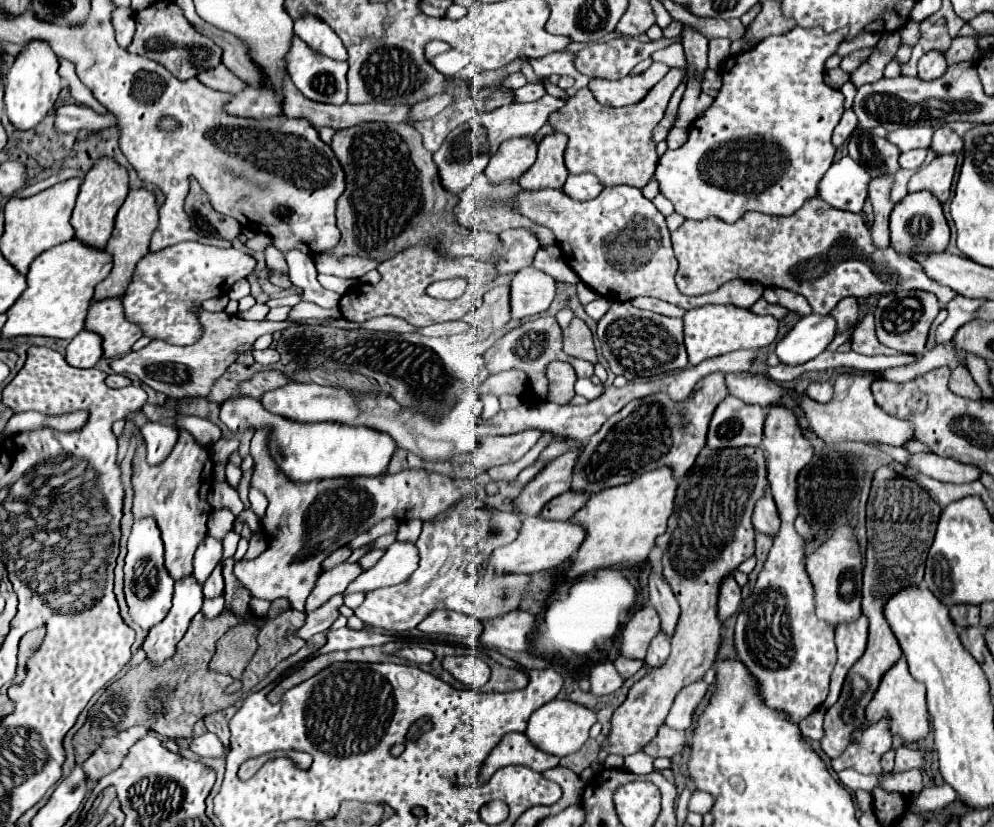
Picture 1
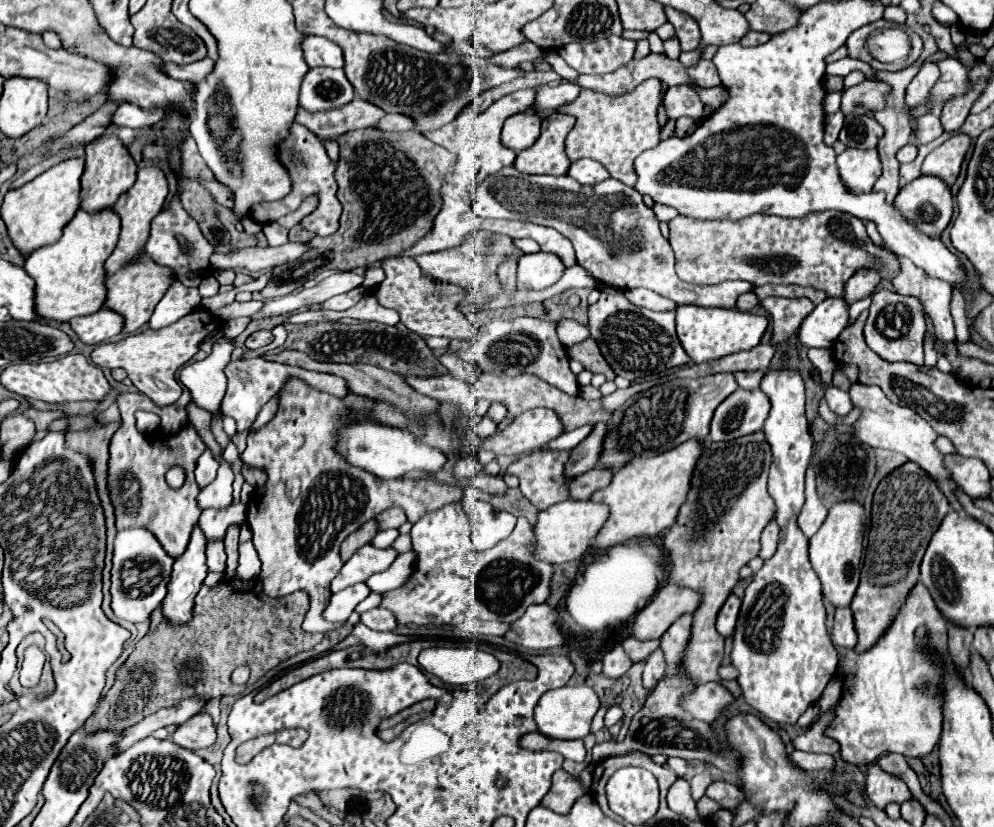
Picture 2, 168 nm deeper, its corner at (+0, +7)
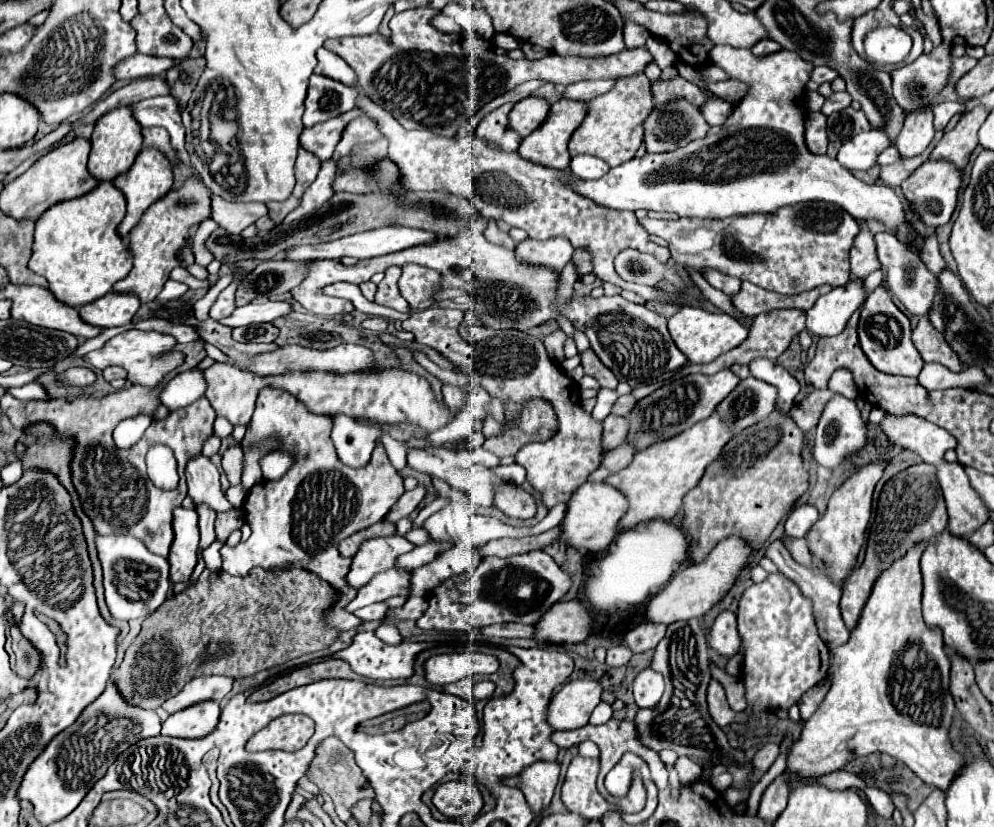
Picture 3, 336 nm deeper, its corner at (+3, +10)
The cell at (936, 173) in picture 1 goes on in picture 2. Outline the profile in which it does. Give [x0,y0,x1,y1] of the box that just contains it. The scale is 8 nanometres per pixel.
[922,134,970,186]

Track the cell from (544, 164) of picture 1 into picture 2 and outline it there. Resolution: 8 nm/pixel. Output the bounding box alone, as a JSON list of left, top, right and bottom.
[516,112,574,174]

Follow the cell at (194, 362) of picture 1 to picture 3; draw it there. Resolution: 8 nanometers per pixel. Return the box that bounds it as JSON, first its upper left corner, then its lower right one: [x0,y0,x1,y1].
[85,329,181,387]

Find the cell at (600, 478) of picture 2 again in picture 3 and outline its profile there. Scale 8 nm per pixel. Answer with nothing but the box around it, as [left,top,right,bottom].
[589,441,637,481]

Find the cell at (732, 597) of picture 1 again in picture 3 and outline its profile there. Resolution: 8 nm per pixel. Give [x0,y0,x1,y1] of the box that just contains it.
[709,611,741,657]

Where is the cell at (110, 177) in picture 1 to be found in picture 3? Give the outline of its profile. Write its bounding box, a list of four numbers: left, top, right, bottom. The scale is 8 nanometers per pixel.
[89,107,143,181]

